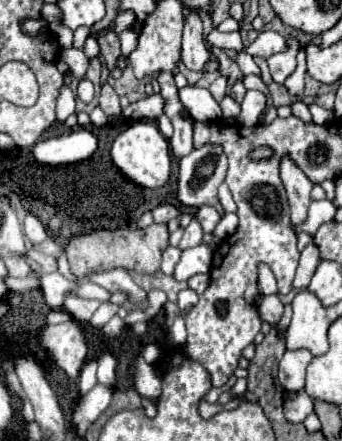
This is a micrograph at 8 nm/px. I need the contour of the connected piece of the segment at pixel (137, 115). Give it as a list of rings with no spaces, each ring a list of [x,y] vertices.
[[[149,95],[149,97],[143,97],[141,101],[131,103],[123,111],[123,117],[131,119],[131,121],[139,121],[139,119],[155,121],[163,115],[163,107],[165,107],[165,99],[161,95]]]

